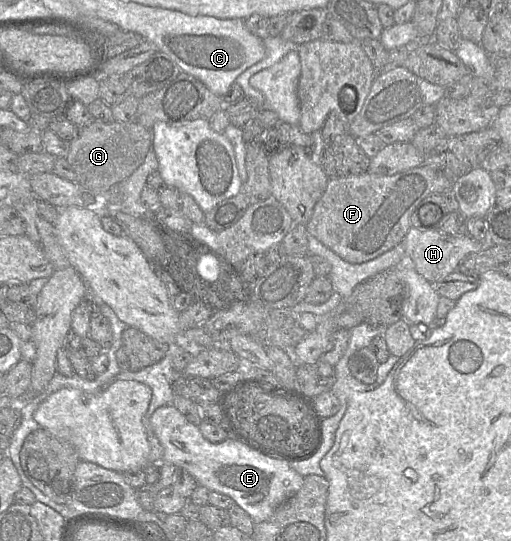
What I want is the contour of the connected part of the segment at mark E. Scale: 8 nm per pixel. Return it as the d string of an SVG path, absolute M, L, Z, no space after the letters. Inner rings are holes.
M172 404L157 408L150 425L163 447L163 460L185 469L199 485L229 496L248 513L254 524L267 520L303 486L304 477L291 466L291 460L276 459L250 449L228 436L221 443L204 438L197 425L189 422Z

